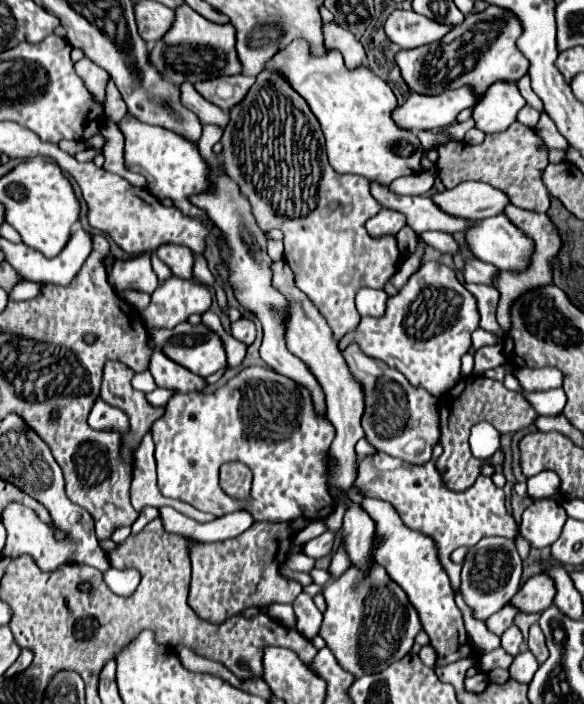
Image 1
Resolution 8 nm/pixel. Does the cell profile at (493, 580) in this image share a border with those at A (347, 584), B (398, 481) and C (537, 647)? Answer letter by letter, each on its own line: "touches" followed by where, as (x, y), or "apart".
A: apart
B: touches (489, 536)
C: apart

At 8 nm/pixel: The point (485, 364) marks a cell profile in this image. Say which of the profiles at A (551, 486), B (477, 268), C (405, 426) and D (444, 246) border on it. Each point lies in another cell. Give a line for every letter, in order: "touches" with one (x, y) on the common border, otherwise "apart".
A: apart
B: apart
C: apart
D: apart

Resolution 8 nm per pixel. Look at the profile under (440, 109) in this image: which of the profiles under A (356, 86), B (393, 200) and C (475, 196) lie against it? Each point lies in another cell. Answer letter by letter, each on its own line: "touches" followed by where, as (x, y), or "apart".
A: touches (398, 125)
B: apart
C: apart

